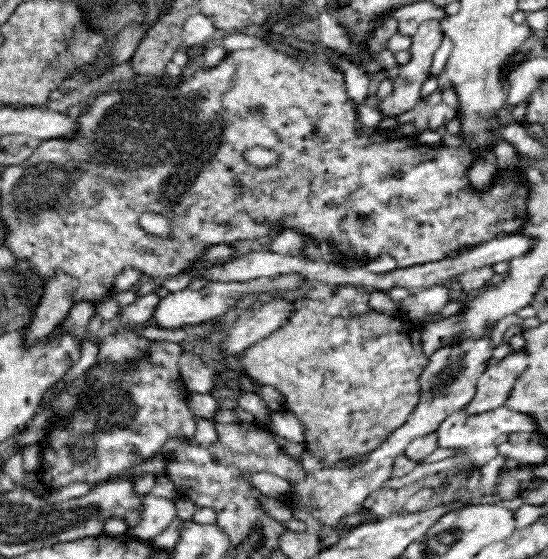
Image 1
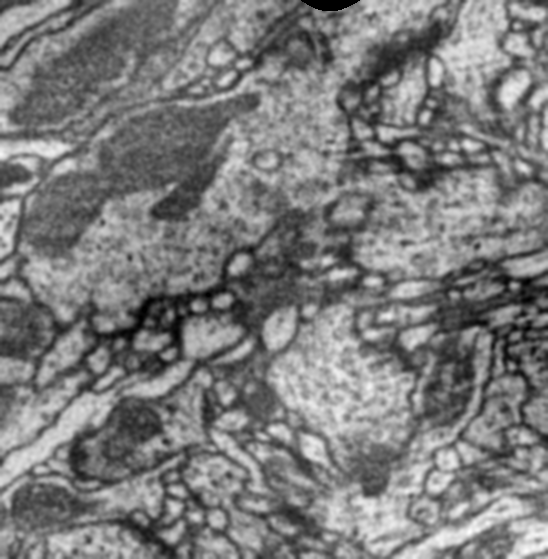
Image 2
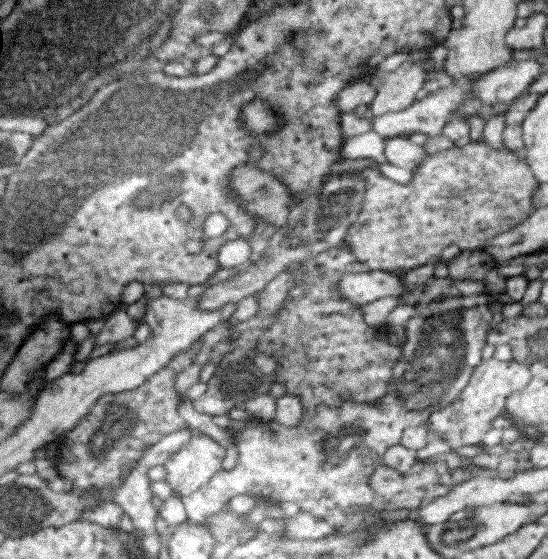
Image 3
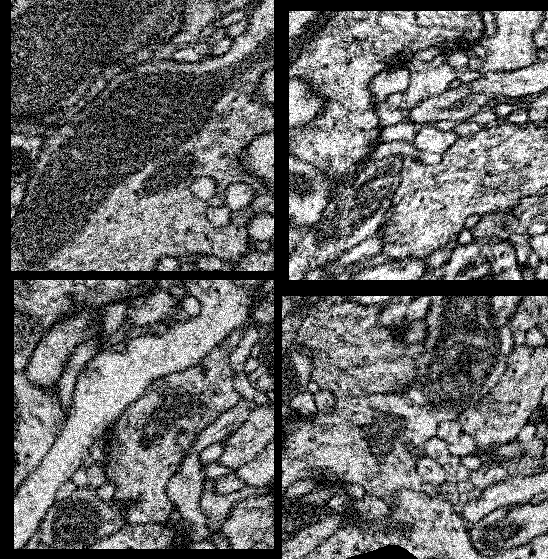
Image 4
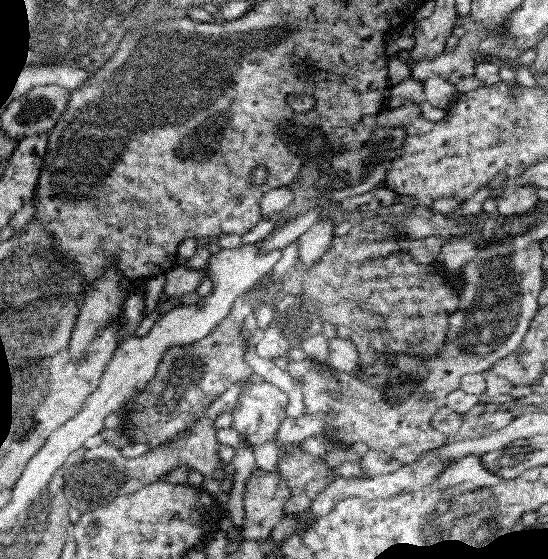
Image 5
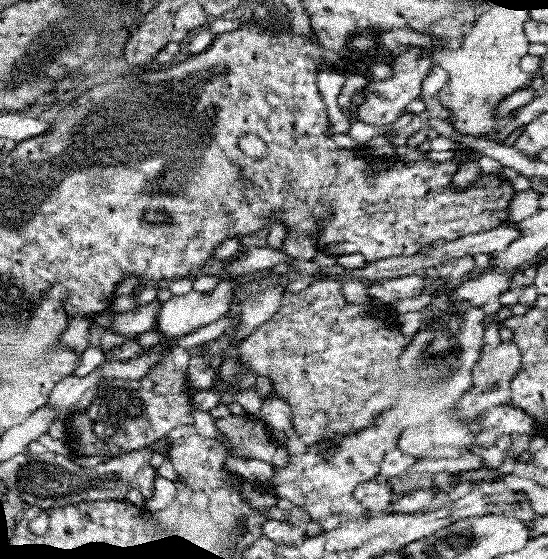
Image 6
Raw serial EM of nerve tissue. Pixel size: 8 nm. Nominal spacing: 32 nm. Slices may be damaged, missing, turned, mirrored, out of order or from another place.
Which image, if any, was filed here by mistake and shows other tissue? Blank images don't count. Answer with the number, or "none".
none

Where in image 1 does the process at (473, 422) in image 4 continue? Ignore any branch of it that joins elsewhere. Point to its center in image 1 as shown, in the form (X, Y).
(493, 389)

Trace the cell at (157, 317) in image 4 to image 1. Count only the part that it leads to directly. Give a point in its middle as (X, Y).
(142, 311)

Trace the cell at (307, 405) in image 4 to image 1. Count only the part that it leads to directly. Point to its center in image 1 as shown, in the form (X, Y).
(251, 403)

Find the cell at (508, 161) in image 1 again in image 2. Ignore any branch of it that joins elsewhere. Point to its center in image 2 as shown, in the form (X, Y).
(524, 170)

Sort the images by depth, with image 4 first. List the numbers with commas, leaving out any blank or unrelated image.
4, 3, 5, 2, 6, 1

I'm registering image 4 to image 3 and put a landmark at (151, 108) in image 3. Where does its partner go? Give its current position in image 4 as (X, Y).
(162, 94)

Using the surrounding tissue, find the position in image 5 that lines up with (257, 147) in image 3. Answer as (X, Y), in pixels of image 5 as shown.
(301, 98)

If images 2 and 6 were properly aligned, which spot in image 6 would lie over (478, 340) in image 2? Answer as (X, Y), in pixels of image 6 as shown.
(468, 312)

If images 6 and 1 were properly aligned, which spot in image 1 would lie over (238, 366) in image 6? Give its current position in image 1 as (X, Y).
(241, 371)

